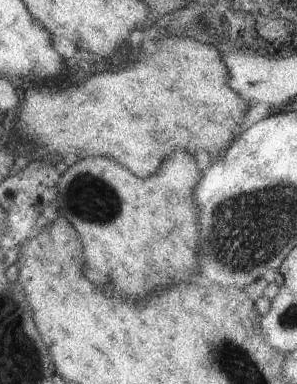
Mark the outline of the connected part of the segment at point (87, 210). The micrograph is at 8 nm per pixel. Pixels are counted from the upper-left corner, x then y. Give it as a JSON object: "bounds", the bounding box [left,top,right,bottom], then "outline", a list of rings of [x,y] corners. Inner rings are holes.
{"bounds":[56,149,200,295],"outline":[[[176,149],[170,157],[166,157],[154,175],[144,179],[130,173],[124,165],[118,165],[110,159],[88,157],[80,159],[67,167],[60,177],[56,189],[58,213],[64,217],[81,242],[83,260],[82,273],[90,283],[104,285],[112,283],[114,291],[122,291],[124,295],[144,295],[158,287],[183,285],[186,279],[195,282],[198,273],[198,241],[200,241],[200,225],[198,217],[194,217],[194,187],[200,181],[200,171],[192,159],[182,149]]]}

